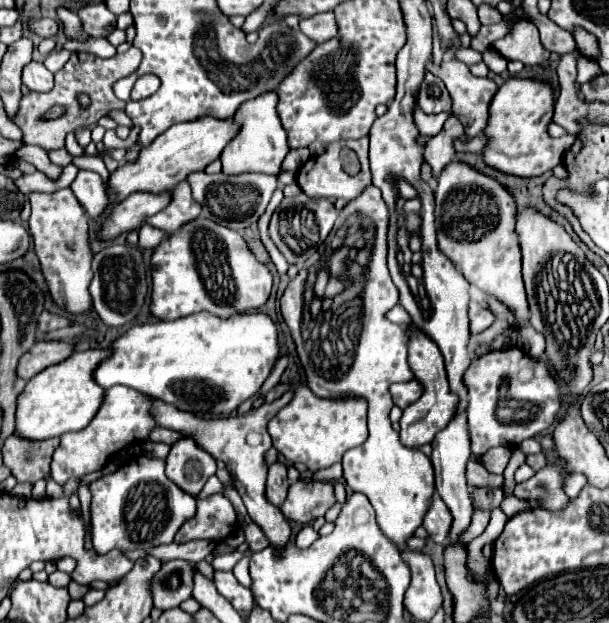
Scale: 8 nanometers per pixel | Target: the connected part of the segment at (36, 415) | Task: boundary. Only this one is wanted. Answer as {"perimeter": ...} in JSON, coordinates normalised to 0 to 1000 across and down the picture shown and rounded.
{"perimeter":[[[184,562],[122,565],[99,584],[59,600],[39,623],[30,642],[26,693],[49,706],[79,706],[118,690],[135,690],[158,668],[171,642],[171,623],[154,613],[154,594],[184,571]]]}

